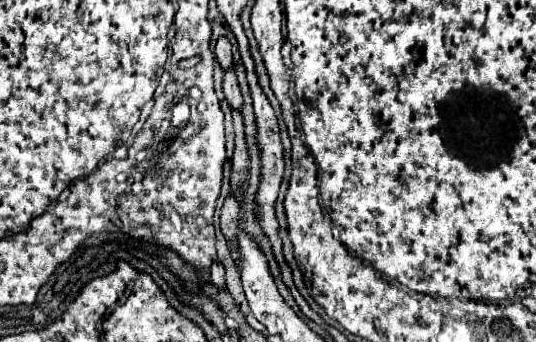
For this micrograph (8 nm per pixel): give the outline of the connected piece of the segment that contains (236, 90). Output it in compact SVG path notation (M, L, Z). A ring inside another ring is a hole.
M230 68L230 70L226 70L226 72L224 72L222 92L224 92L226 102L230 104L230 108L232 108L232 110L242 112L244 100L242 100L242 94L240 94L240 86L238 86L238 80L236 80L236 72L234 72L234 68Z

